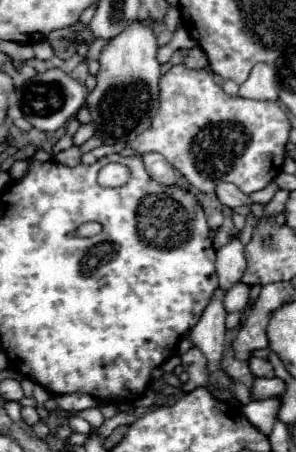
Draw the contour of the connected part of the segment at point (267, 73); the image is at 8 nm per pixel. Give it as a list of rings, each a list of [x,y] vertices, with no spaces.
[[[256,64],[250,78],[240,86],[240,96],[252,100],[278,100],[274,68],[270,64]]]

